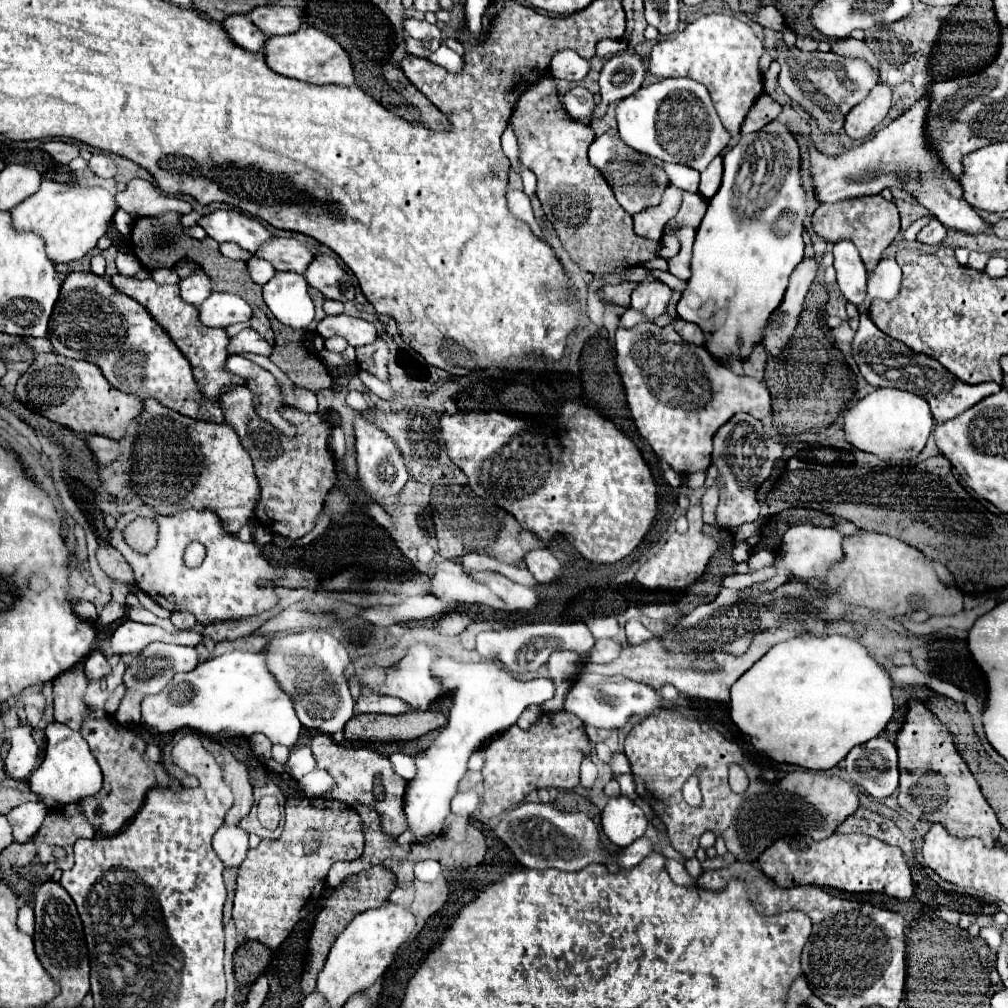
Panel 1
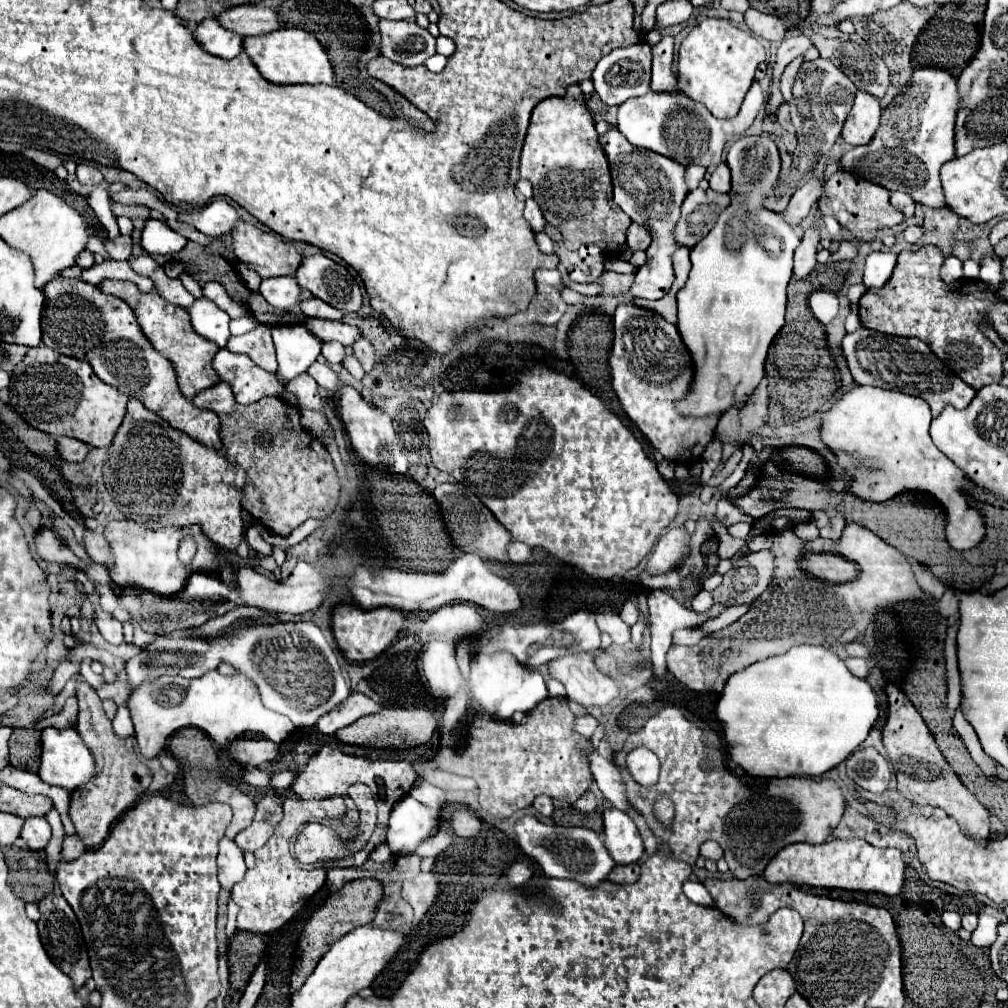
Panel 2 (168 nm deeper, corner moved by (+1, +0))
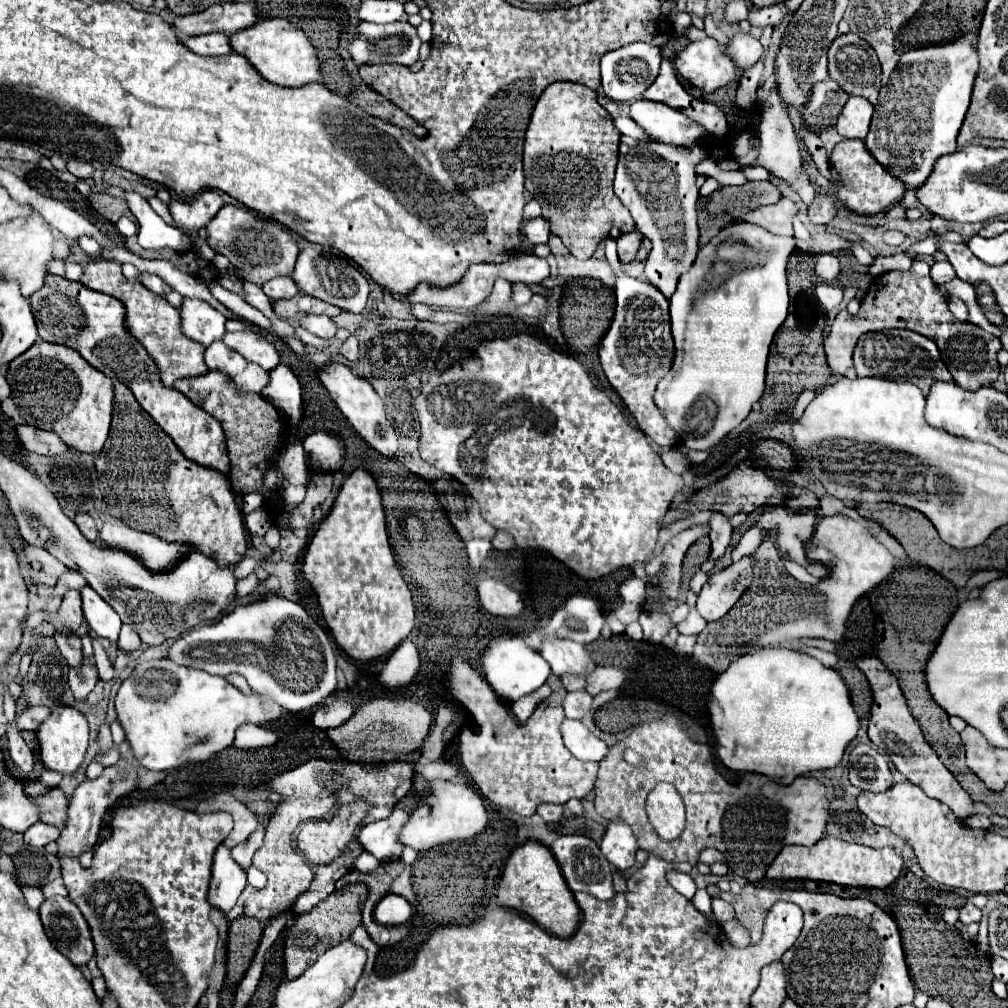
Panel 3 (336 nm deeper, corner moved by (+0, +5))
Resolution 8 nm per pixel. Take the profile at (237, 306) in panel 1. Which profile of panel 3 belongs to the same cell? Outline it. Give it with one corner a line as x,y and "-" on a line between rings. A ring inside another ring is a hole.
184,298
180,306
180,326
184,336
190,340
210,346
212,342
220,340
224,336
224,324
226,318
214,310
208,302
198,298

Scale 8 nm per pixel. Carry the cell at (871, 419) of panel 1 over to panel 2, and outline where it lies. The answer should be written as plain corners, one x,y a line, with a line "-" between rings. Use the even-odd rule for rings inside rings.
855,387
845,393
827,413
821,415
821,437
825,445
837,455
837,463
853,475
849,489
869,501
885,501
905,489
921,489
931,493
947,511
947,541
953,549
971,549
983,539
983,521
977,511
971,511
963,491
971,485
965,473
957,469
931,441
929,437
931,411
923,399
905,395
899,391
877,389
877,387

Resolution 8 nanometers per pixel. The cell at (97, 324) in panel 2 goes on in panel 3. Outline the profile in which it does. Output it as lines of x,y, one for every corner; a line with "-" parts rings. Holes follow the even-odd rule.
52,274
44,278
44,286
28,300
36,318
38,336
42,340
76,350
90,366
108,374
110,378
124,382
136,396
138,404
166,434
170,434
172,442
188,460
204,468
218,470
224,476
230,474
226,438
220,422
198,410
198,406
190,404
190,400
186,400
176,388
164,388
160,384
156,364
124,326
124,306
120,300
114,300
102,292
94,292
80,282
70,282

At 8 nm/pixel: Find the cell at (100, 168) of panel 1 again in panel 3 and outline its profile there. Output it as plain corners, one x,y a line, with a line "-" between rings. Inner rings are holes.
70,160
68,162
68,172
72,172
76,178
90,178
92,176
92,166
90,164
86,164
86,162
82,162
82,160

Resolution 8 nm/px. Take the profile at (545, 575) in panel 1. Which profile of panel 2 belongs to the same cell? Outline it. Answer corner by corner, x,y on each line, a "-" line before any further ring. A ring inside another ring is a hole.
513,541
509,543
509,557
513,563
531,563
533,561
533,549
525,543
519,543
519,541

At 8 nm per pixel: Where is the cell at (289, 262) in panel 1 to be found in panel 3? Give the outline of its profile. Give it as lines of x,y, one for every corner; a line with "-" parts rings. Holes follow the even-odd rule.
222,206
222,210
206,224
208,232
208,244
218,254
236,252
242,256
242,260
234,260
232,266
242,272
244,282
252,282
262,288
264,282
278,278
278,276
290,276
296,256
298,256
298,244
288,228
284,228
278,222
258,222
254,210
236,208
236,206

